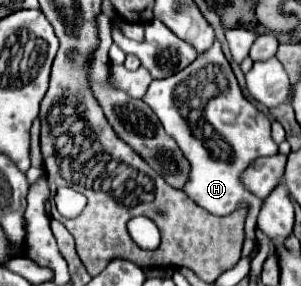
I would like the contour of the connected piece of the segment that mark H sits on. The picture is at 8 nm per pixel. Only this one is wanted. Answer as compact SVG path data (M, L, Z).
M214 41L214 45L208 51L198 55L186 69L178 71L176 75L160 79L160 81L152 81L146 95L142 97L142 101L150 105L150 109L156 113L156 117L164 125L166 133L174 137L174 141L186 153L186 159L192 165L190 179L188 179L188 183L184 187L186 195L212 215L230 215L238 207L240 201L248 201L250 209L248 209L248 215L246 215L246 237L254 237L256 217L258 217L260 207L262 207L264 201L258 199L254 193L250 193L242 185L240 175L254 159L276 155L278 145L270 137L270 119L264 113L260 113L242 95L240 85L238 85L238 81L236 81L236 77L234 77L234 73L230 69L230 63L226 61L226 57L222 53L220 41Z

